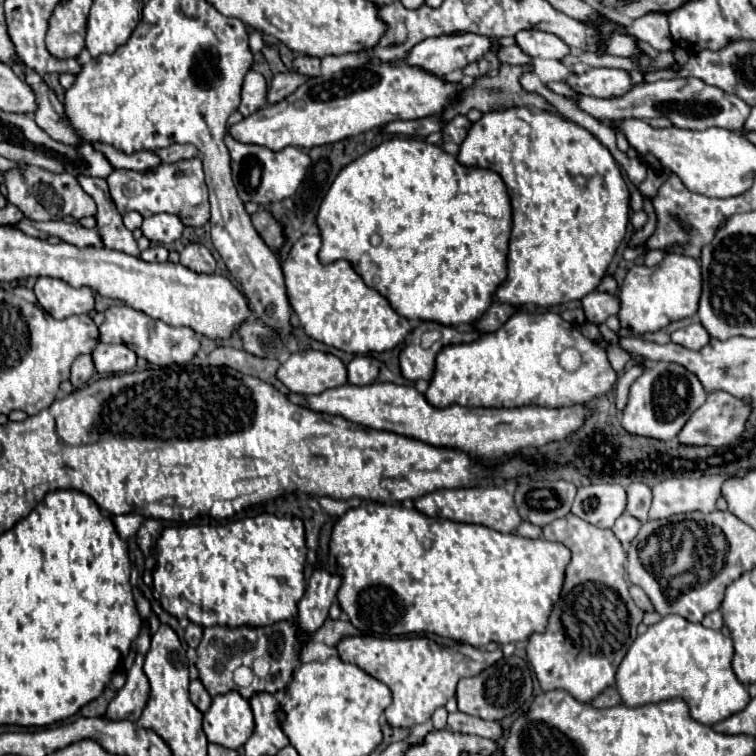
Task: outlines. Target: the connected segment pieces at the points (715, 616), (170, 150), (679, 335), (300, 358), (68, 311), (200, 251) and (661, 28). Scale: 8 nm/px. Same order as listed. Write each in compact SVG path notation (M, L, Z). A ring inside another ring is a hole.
M714 610L714 612L706 614L704 620L702 620L702 626L706 626L706 628L714 628L714 630L720 630L720 628L722 628L722 614L720 614L720 610Z
M172 144L168 148L154 150L154 154L162 162L178 162L182 158L194 158L198 154L198 150L196 150L196 146L190 146L190 144Z
M692 322L692 324L686 326L686 328L674 330L674 332L670 334L670 338L672 338L674 344L680 344L680 346L684 346L684 348L688 348L688 350L700 350L700 348L704 348L704 346L708 344L708 340L710 340L708 332L704 330L704 326L702 326L700 322Z
M306 350L290 354L290 358L280 364L276 378L294 394L318 396L324 390L346 384L346 368L342 360L332 354Z
M38 278L34 294L40 306L54 318L88 314L94 308L94 292L90 288L72 288L60 278Z
M188 244L180 252L180 264L194 270L194 272L204 272L204 274L212 274L216 270L214 256L202 244Z
M646 14L642 18L636 18L630 26L624 26L624 28L628 34L650 44L658 52L666 52L674 46L670 38L666 14Z

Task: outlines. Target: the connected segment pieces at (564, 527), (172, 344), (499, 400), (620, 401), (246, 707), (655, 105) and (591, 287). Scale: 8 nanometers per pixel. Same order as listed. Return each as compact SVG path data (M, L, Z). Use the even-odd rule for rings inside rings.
M566 514L542 528L542 538L552 542L562 542L572 552L572 562L566 568L566 580L562 596L550 614L550 624L546 634L532 634L528 642L528 660L534 668L534 674L542 690L568 690L578 702L592 702L600 692L614 684L614 674L626 656L630 644L636 640L636 628L642 622L644 614L638 610L634 600L628 594L628 576L624 570L626 552L620 546L620 540L612 530L598 528L574 514Z
M126 304L110 306L104 312L104 322L98 326L100 342L112 342L112 344L124 344L132 352L136 352L138 358L144 358L150 364L156 366L170 366L170 364L186 364L190 362L196 352L200 350L200 340L192 328L174 328L164 324L162 320L154 320Z
M516 312L500 330L480 336L472 344L446 346L436 358L436 370L426 392L432 406L572 406L586 404L596 396L606 394L616 382L616 372L608 364L606 352L584 338L582 332L562 320L554 312L522 314ZM564 348L576 348L582 354L582 368L566 372L558 364Z
M634 364L630 370L626 370L620 378L618 378L618 384L616 384L616 410L618 414L622 414L622 410L626 408L626 402L628 402L628 394L630 394L630 386L634 384L634 380L644 372L642 366Z
M236 690L212 698L212 706L204 712L204 734L208 742L240 748L254 730L250 702Z
M674 78L674 80L658 80L652 84L636 84L626 94L614 98L592 98L592 96L578 96L574 104L594 116L596 120L624 120L624 118L640 118L650 120L656 116L666 116L678 128L690 130L706 130L710 126L726 128L738 132L746 118L750 116L750 106L740 100L736 94L728 94L716 86L710 86L698 78Z
M508 108L502 112L488 112L484 114L478 122L472 124L470 134L466 136L466 140L460 146L460 154L458 154L458 162L462 162L464 166L474 166L474 168L488 168L494 170L496 174L502 176L510 200L512 200L512 212L514 212L514 222L512 222L512 236L510 236L510 246L508 246L508 276L506 280L498 286L494 298L500 302L506 302L510 306L524 306L524 304L534 304L538 308L552 308L558 304L568 304L572 300L580 300L586 294L594 292L596 286L600 284L608 264L614 258L614 252L618 248L618 244L622 242L624 234L626 234L626 224L628 224L628 186L620 174L620 168L616 164L616 160L612 158L612 154L608 152L608 148L604 148L596 136L592 136L588 130L584 130L582 126L556 116L552 112L540 112L540 114L532 114L528 108Z

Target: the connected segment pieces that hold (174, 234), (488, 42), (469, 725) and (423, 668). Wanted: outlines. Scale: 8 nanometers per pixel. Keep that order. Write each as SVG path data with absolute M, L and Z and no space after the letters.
M154 214L150 218L144 218L140 230L150 242L160 242L160 244L172 244L178 240L184 232L184 224L180 222L178 216L172 214Z
M460 34L460 36L436 36L436 38L426 38L422 42L418 42L408 56L402 60L402 64L408 66L418 66L430 74L436 74L438 78L450 82L463 82L467 77L462 74L462 66L466 66L466 62L472 62L476 58L480 58L486 50L492 48L492 44L502 44L502 46L510 46L515 44L514 37L504 37L502 40L496 38L482 38L478 34Z
M464 712L448 714L446 728L454 730L454 732L462 732L462 734L476 734L476 736L490 738L490 740L496 740L502 736L498 722L488 722L488 720L482 720L482 718L464 714Z
M346 636L338 642L336 646L338 656L344 662L356 664L358 668L362 668L366 674L374 676L376 680L384 682L390 692L392 692L392 704L386 708L384 716L388 720L390 726L404 726L410 728L412 724L422 724L426 722L432 712L438 706L444 706L448 702L448 698L454 696L456 692L456 682L464 676L474 676L478 672L482 672L486 666L492 666L496 660L502 658L502 650L494 650L494 652L486 652L486 650L478 650L472 648L468 644L462 644L462 648L458 650L456 646L440 646L434 640L426 638L426 636L418 636L418 638L376 638L376 636Z

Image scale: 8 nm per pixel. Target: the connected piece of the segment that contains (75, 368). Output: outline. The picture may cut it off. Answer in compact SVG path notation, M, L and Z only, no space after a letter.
M84 354L84 356L78 356L72 364L72 372L70 372L70 382L74 388L82 388L94 374L94 364L92 364L92 358L90 354Z

